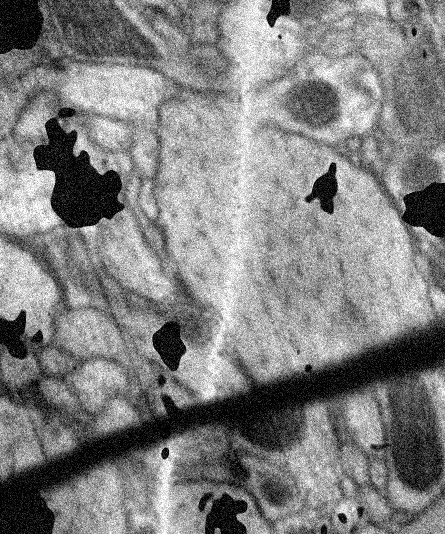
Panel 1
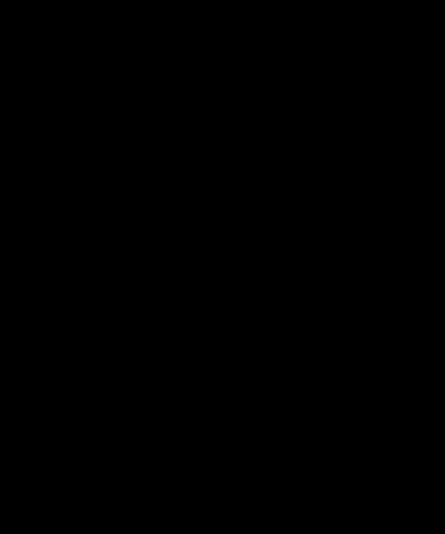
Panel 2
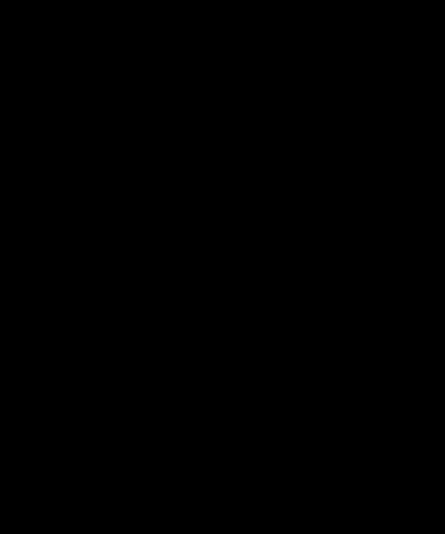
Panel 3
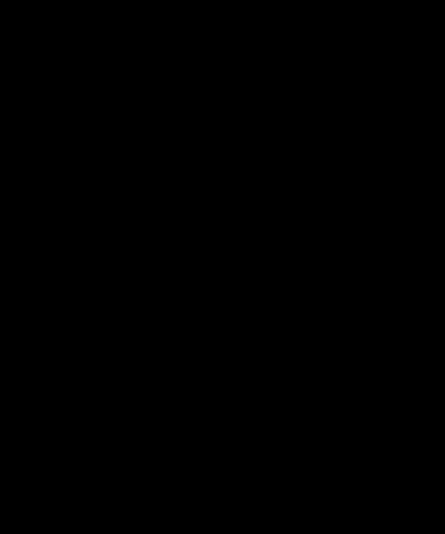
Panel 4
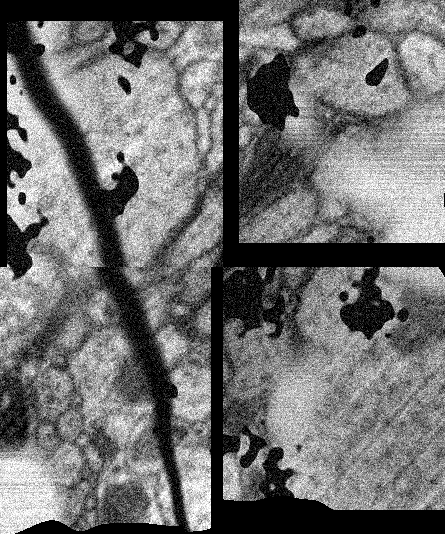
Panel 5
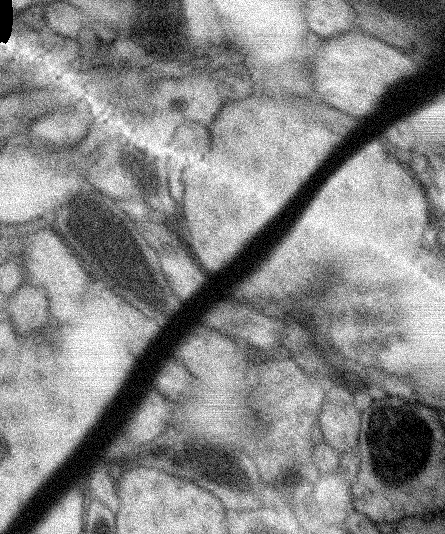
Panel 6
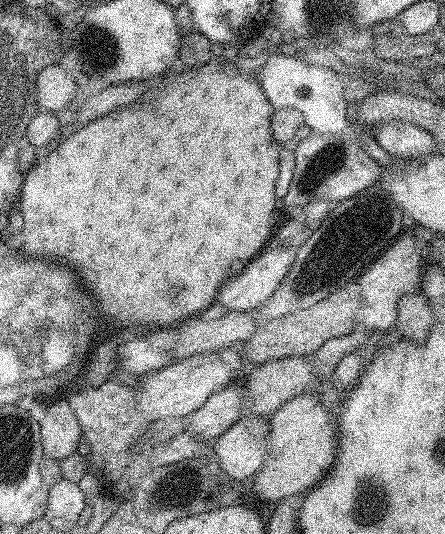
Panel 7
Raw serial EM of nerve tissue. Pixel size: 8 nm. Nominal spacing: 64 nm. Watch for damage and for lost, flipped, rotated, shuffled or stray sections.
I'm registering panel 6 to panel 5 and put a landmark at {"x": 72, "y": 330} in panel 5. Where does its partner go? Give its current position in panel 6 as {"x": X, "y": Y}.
{"x": 315, "y": 362}

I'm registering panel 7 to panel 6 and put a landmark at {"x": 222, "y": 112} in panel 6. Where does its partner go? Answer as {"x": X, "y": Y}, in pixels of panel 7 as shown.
{"x": 261, "y": 95}

